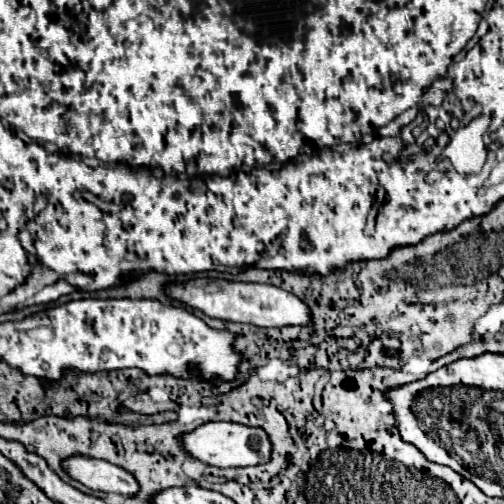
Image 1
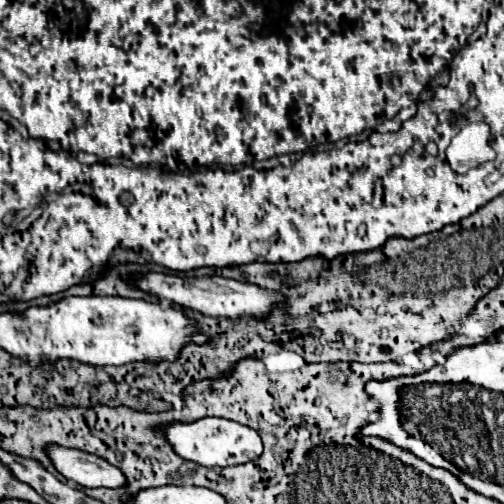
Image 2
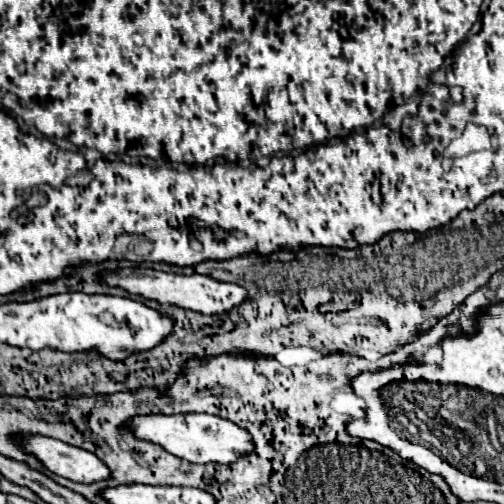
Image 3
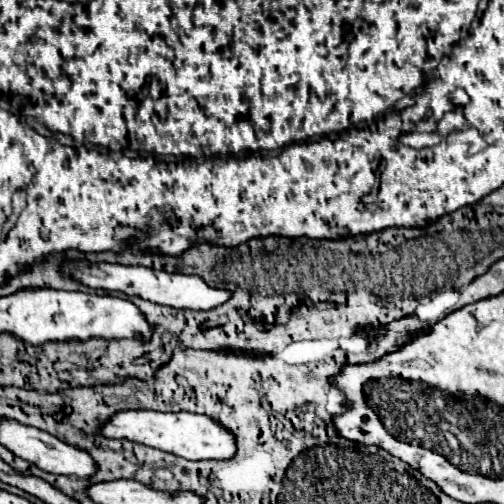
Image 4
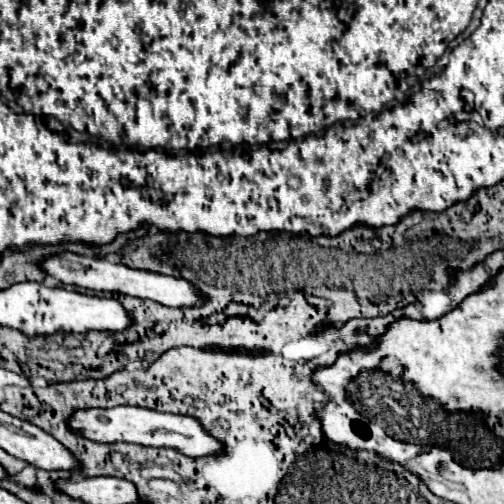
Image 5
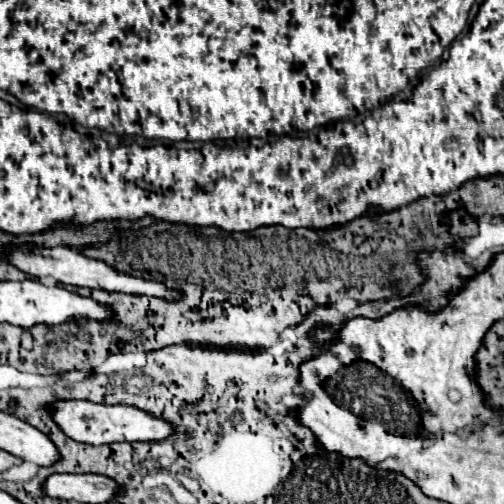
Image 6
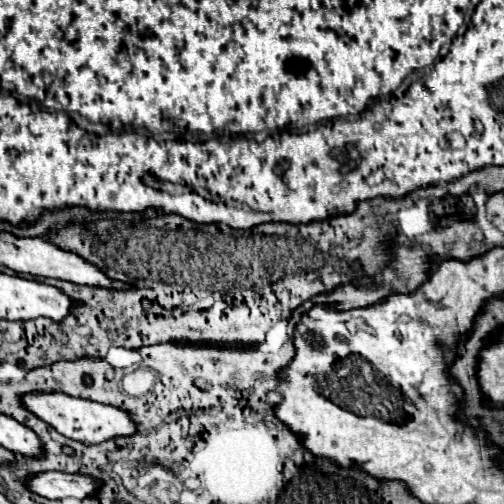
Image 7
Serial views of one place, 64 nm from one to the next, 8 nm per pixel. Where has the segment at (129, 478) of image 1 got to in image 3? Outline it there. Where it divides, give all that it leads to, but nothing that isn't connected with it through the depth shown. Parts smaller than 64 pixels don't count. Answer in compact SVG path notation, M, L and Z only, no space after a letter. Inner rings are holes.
M22 436L22 448L34 454L50 472L74 482L110 480L110 468L92 452L46 436Z

